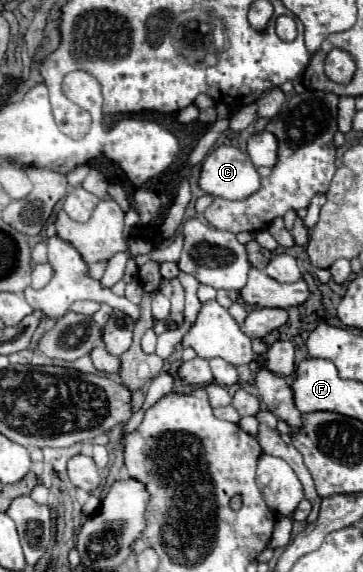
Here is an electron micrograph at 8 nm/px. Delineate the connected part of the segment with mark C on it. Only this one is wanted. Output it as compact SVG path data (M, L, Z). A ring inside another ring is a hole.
M248 142L244 151L238 150L233 145L222 145L214 148L202 162L202 170L200 170L200 178L198 178L198 186L216 198L226 198L226 200L242 200L248 198L250 194L254 194L261 186L262 175L259 169L270 166L254 166L250 162L248 156Z

